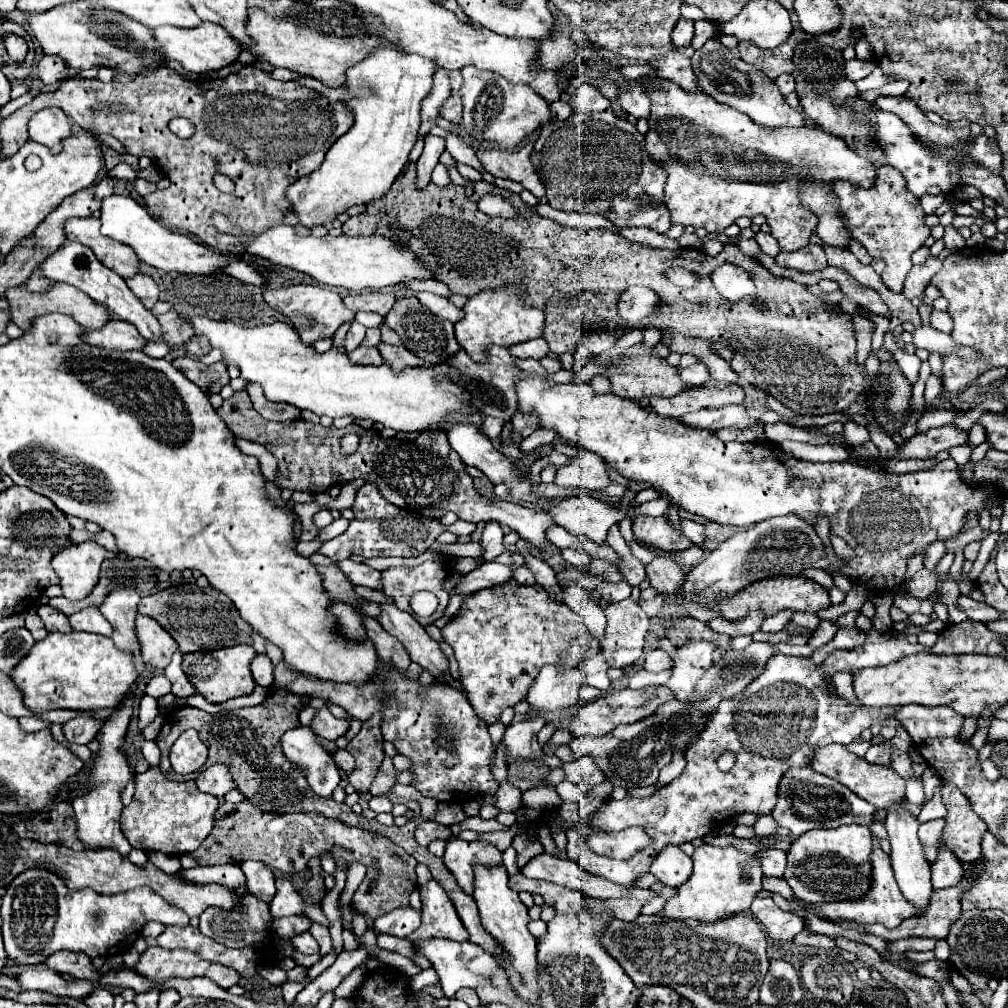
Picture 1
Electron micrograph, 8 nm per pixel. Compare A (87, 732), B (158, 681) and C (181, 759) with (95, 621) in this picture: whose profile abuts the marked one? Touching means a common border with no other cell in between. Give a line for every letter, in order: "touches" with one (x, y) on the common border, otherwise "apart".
A: apart
B: apart
C: apart

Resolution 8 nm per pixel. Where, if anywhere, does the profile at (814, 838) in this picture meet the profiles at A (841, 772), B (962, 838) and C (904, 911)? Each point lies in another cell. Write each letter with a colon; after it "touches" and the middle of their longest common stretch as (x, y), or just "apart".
A: apart
B: apart
C: touches (862, 895)

